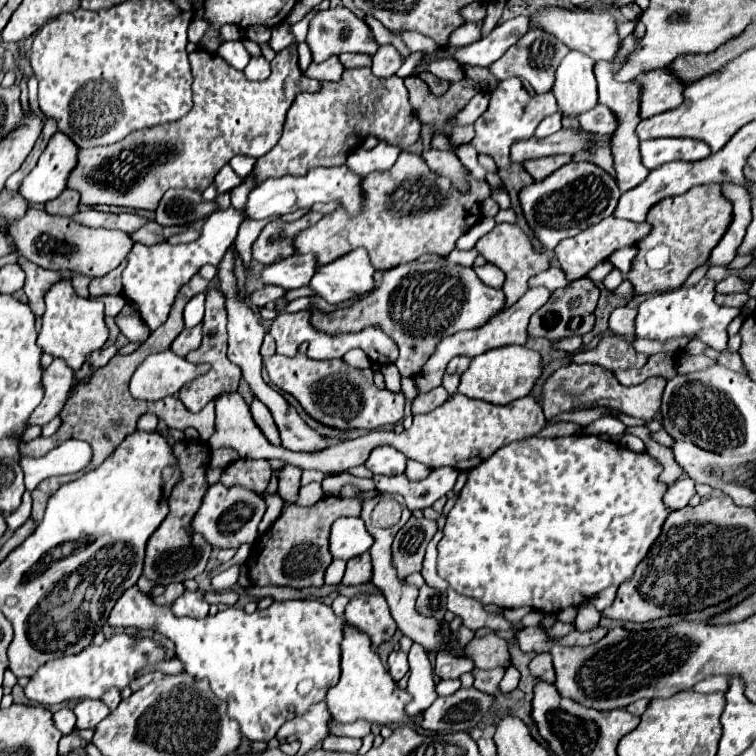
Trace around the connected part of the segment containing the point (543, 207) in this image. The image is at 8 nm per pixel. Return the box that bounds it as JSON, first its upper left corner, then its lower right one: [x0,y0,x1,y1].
[520,162,616,250]

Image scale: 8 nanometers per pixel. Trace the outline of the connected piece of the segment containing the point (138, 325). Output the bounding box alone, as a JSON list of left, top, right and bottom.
[116,314,148,342]

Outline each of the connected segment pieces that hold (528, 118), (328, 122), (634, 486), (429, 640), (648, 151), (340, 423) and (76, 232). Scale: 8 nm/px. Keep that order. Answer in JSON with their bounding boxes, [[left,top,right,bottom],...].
[[472,78,558,168],[252,68,420,184],[436,434,668,614],[360,496,466,656],[640,138,710,170],[264,352,404,430],[8,208,132,278]]

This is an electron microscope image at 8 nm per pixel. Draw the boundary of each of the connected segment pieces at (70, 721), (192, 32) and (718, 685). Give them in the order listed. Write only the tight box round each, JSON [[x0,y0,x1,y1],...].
[[52,708,76,734],[188,18,208,44],[692,676,730,694]]

